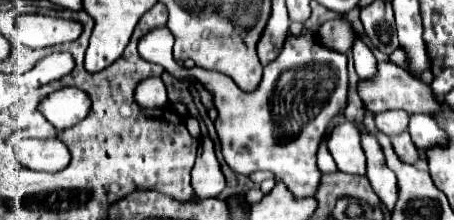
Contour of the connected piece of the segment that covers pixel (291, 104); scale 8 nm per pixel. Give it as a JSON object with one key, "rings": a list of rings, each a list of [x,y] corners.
{"rings":[[[160,27],[158,31],[152,31],[138,43],[138,51],[146,61],[162,65],[172,77],[176,77],[176,79],[195,78],[214,95],[214,105],[218,109],[218,119],[214,123],[216,123],[218,137],[222,141],[222,153],[224,153],[226,163],[236,173],[242,173],[242,175],[250,175],[254,171],[272,171],[276,175],[276,179],[284,181],[288,185],[288,189],[298,197],[316,195],[320,179],[322,179],[322,171],[316,165],[316,151],[318,151],[320,139],[322,139],[328,123],[346,109],[346,95],[348,95],[348,69],[346,69],[348,59],[346,59],[346,55],[322,45],[314,31],[306,31],[302,35],[288,35],[280,55],[270,65],[264,67],[264,77],[262,77],[262,83],[258,85],[258,89],[252,93],[244,93],[224,73],[204,70],[197,66],[188,69],[178,65],[172,57],[172,45],[174,45],[174,37],[168,33],[166,27]]]}

